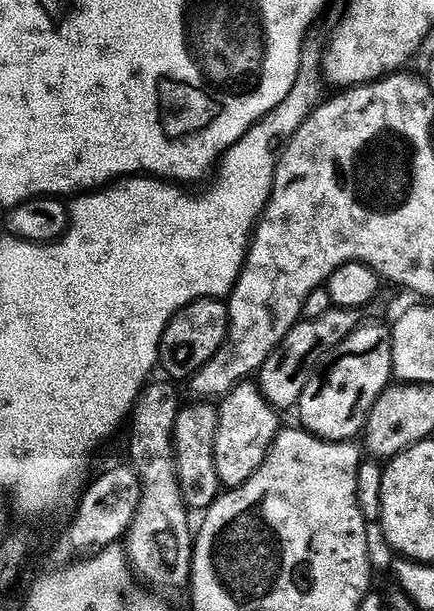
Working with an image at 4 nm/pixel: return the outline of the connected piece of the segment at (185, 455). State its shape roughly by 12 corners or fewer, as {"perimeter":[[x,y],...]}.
{"perimeter":[[179,408],[172,464],[190,511],[218,500],[218,410]]}

